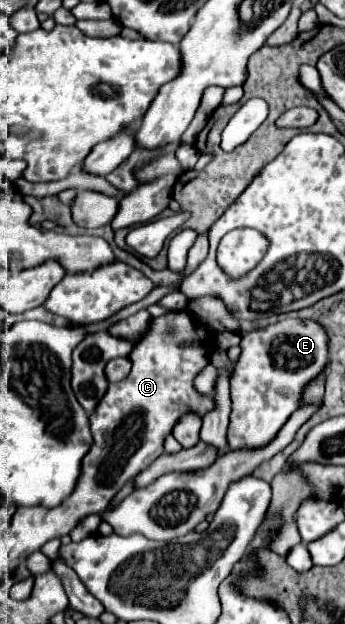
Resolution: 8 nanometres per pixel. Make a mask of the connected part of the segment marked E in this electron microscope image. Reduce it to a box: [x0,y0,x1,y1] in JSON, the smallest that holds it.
[229,319,327,449]

